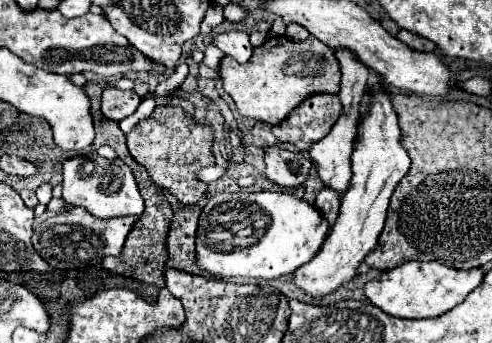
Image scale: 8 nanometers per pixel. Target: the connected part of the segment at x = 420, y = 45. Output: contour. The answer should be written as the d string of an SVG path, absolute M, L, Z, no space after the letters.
M400 29L396 37L398 37L402 43L406 43L408 47L416 49L416 51L434 51L434 49L436 49L436 45L434 45L432 41L426 41L424 37L420 37L420 35L412 33L412 31L404 31L404 29Z

